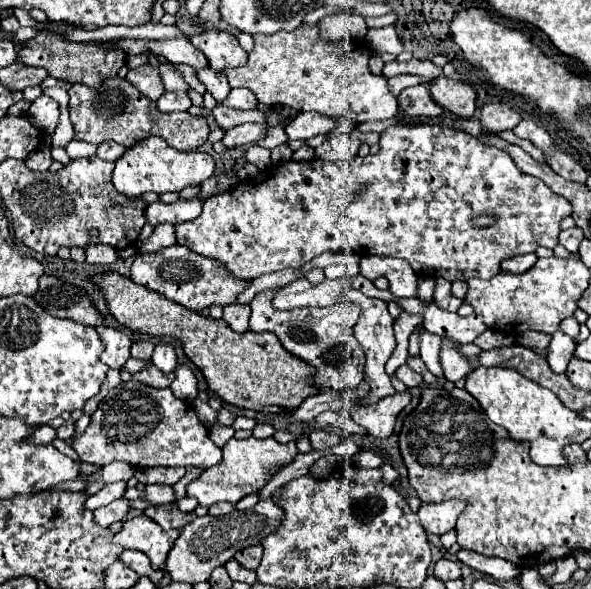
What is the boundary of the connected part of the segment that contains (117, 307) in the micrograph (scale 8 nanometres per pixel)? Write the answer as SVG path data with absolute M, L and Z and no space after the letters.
M118 273L98 275L94 283L104 291L108 307L120 325L150 337L172 335L180 339L186 357L200 367L208 387L230 405L262 413L290 413L300 401L318 393L312 381L316 369L288 353L272 333L234 333L226 321L192 313Z

